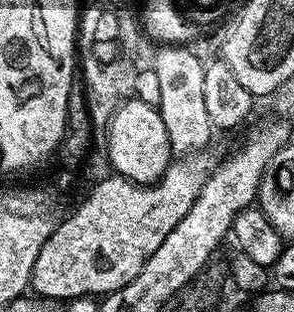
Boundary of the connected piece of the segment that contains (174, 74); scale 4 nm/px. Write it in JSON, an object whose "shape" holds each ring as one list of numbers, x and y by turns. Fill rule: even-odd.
{"shape":[[163,45,158,49,160,51,156,53,153,63,157,82,161,85,158,109,161,121,165,121,165,133,169,133,172,152,179,157,202,152,213,134,209,112,205,110,204,60,199,60,187,45]]}

